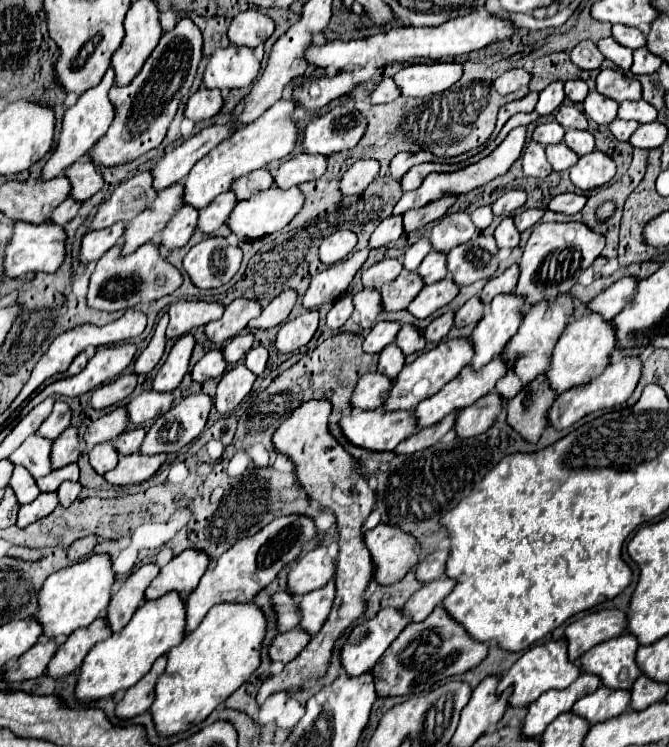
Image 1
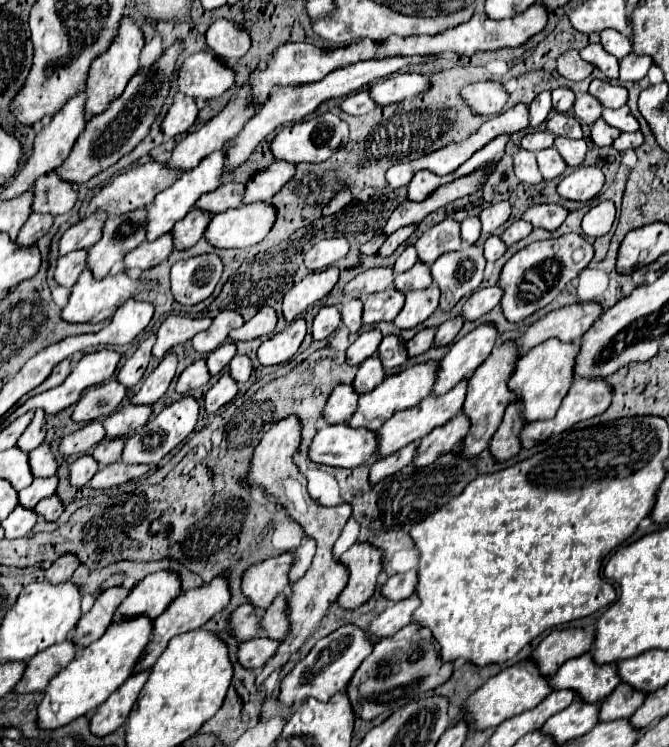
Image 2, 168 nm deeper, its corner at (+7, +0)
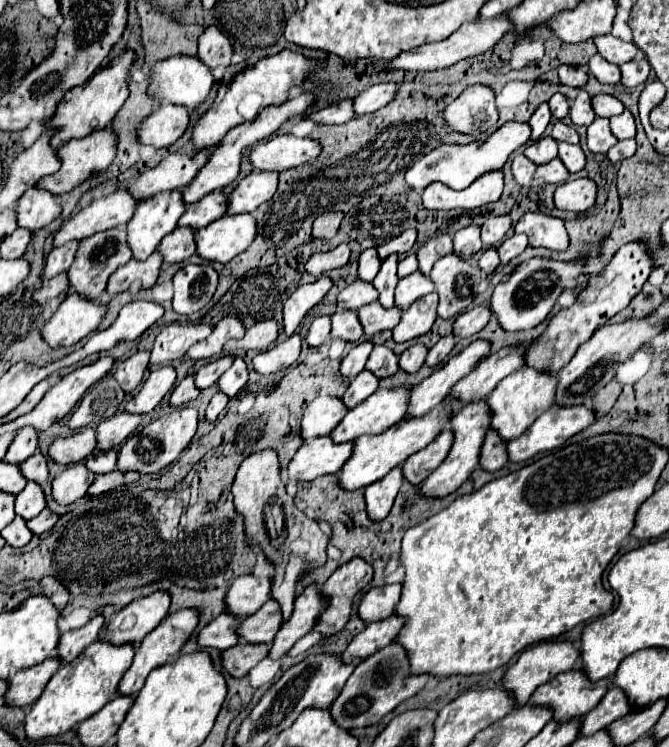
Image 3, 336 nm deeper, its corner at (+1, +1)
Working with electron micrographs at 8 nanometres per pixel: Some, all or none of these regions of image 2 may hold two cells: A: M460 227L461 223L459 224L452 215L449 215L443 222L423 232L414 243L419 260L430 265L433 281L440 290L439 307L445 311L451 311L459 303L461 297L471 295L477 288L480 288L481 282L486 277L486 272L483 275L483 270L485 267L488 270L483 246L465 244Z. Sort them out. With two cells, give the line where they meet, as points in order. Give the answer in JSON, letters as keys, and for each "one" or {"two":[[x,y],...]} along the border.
{"A":{"two":[[465,244],[460,249],[443,253],[430,265]]}}

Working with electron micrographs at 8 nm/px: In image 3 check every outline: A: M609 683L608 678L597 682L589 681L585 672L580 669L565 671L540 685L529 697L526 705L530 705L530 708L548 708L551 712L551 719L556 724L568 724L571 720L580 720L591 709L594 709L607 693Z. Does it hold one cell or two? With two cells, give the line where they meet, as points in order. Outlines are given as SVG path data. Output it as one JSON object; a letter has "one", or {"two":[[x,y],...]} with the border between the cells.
{"A":"one"}

